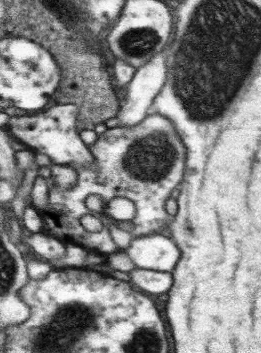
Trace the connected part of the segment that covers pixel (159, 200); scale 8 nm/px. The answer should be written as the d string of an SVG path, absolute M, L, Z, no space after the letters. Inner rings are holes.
M159 113L149 115L150 117L136 127L122 129L118 125L108 124L106 133L99 135L98 141L89 147L94 155L94 161L88 165L74 165L78 172L78 181L70 189L54 185L49 191L49 204L41 209L45 219L44 233L58 238L66 245L82 245L100 254L121 251L114 243L108 227L115 225L117 219L104 211L100 213L90 211L86 205L86 199L90 195L97 195L104 202L122 197L131 199L137 204L137 216L131 220L132 238L156 234L156 231L167 232L166 199L172 195L174 189L180 189L182 177L186 173L186 147L171 119ZM90 214L97 217L104 225L98 233L86 231L80 221L84 215Z

